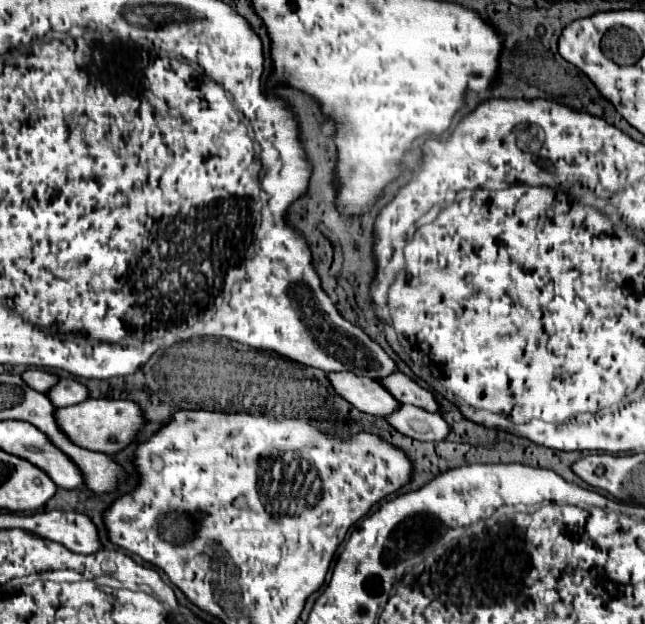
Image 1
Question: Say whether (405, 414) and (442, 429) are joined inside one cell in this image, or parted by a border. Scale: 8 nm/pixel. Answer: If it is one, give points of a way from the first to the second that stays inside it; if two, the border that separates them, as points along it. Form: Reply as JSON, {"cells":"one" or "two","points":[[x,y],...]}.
{"cells":"one","points":[[424,415]]}

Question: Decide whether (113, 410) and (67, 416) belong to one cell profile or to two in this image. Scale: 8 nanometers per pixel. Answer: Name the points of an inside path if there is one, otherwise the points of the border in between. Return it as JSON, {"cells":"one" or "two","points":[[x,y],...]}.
{"cells":"one","points":[[89,415]]}

